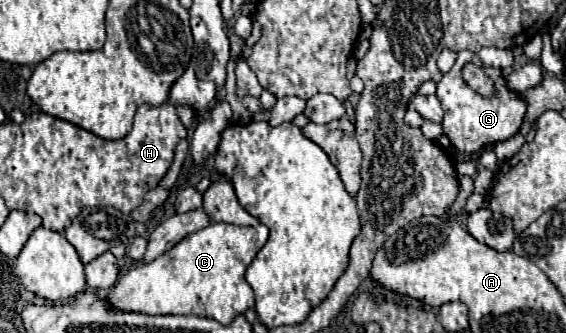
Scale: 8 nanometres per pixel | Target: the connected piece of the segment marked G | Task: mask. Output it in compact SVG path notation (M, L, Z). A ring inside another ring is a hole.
M461 51L457 55L457 61L451 67L451 71L447 75L443 75L443 79L437 83L437 97L439 97L441 107L445 111L443 133L449 137L451 145L459 153L467 153L467 155L469 153L479 153L485 145L499 143L499 141L505 141L505 139L517 135L519 133L519 127L523 123L525 111L527 111L525 99L507 87L507 81L503 77L501 69L483 65L481 59L477 57L477 53L473 53L473 51ZM469 61L475 63L475 65L479 65L479 67L483 67L483 71L495 81L495 87L497 87L495 97L485 99L485 97L477 95L473 89L469 89L465 85L465 81L461 79L461 67L465 63L469 63Z

